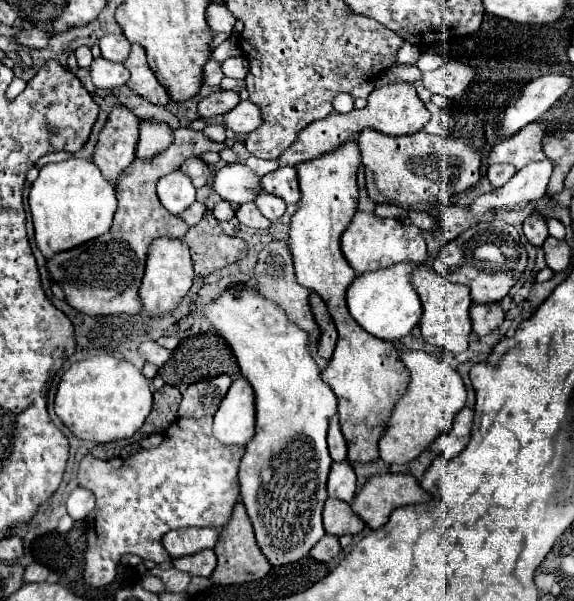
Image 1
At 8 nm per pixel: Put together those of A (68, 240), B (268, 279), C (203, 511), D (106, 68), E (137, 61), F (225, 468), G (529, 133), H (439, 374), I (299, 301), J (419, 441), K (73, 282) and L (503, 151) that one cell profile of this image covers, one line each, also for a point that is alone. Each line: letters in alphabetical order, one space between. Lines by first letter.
A
B I
C F
D
E
G L
H J
K

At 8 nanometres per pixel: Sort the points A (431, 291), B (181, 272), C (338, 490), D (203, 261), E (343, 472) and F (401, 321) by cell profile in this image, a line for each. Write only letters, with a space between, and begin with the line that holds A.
A
B
C E
D
F

